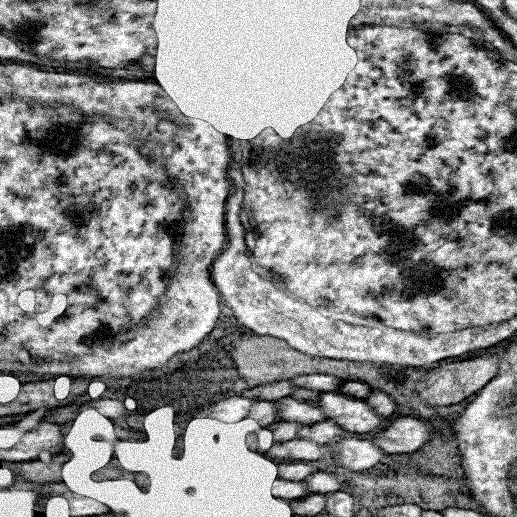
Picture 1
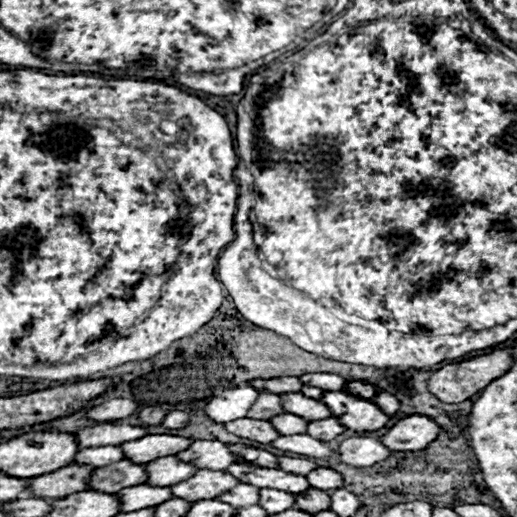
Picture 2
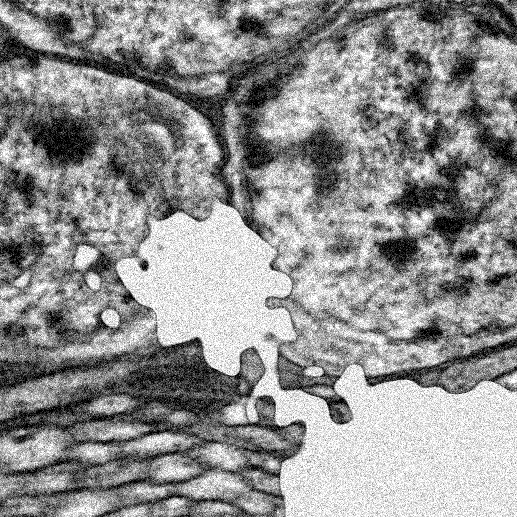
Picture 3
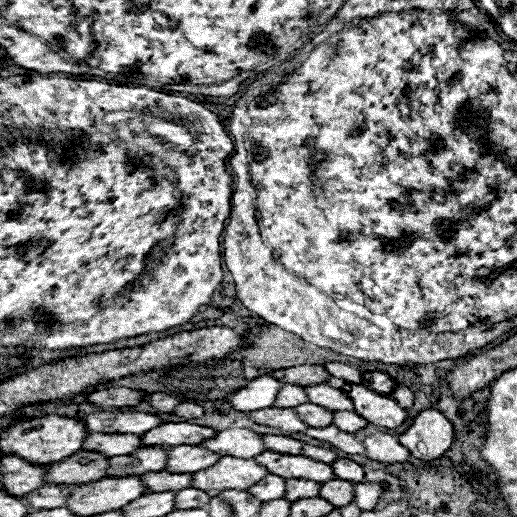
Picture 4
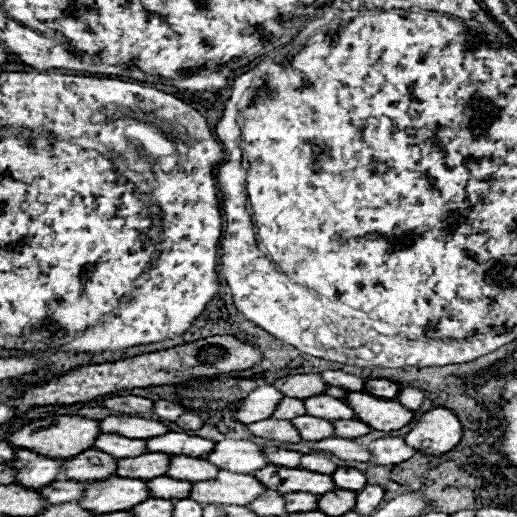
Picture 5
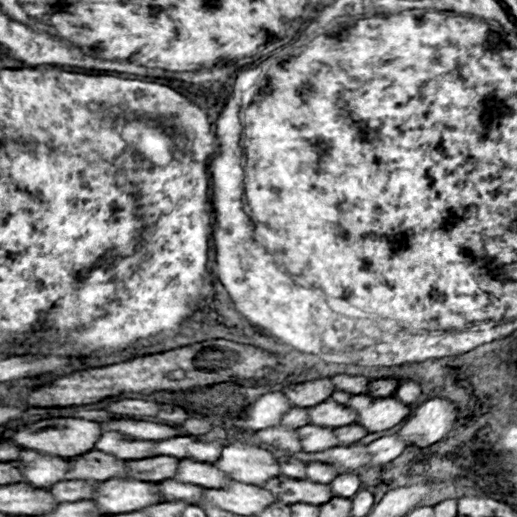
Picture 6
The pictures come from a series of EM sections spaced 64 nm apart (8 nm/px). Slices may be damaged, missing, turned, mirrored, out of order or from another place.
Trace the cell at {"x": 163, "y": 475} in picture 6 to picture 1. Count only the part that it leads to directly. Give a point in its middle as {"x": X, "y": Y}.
{"x": 112, "y": 473}

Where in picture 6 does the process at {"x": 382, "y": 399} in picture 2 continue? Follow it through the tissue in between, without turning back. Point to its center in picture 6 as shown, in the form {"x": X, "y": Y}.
{"x": 409, "y": 391}

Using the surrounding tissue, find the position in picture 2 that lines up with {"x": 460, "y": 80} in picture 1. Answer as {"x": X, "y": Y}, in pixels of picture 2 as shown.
{"x": 449, "y": 73}

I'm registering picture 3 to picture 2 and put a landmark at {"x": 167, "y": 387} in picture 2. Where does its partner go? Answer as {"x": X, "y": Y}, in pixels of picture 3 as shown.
{"x": 166, "y": 386}

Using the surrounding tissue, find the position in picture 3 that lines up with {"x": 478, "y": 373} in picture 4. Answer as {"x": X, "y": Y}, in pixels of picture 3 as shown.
{"x": 488, "y": 369}

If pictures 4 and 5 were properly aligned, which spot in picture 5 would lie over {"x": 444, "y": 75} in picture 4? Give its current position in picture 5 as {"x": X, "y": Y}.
{"x": 451, "y": 76}

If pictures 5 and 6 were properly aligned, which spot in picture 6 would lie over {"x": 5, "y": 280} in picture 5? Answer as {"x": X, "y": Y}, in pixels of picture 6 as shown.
{"x": 0, "y": 287}

